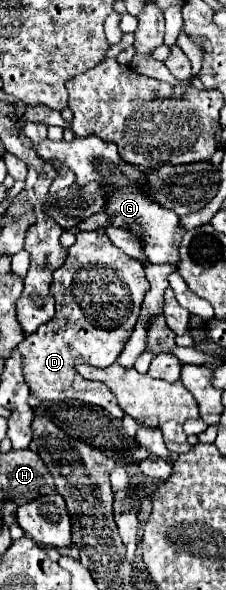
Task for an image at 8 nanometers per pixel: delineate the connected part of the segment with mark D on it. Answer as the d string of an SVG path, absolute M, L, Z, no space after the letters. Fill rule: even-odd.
M78 233L76 243L68 247L68 257L60 269L54 271L54 281L50 287L52 297L56 299L56 315L46 325L40 325L32 337L26 337L18 349L24 357L24 379L29 386L30 394L42 401L54 402L66 399L78 399L92 406L106 409L112 417L122 419L125 413L119 407L114 394L104 385L96 381L84 379L76 373L76 363L84 361L88 365L110 365L116 361L124 343L130 339L132 329L140 315L140 305L144 301L150 283L144 275L144 265L132 257L128 257L122 249L116 249L110 239L98 237L92 233Z

